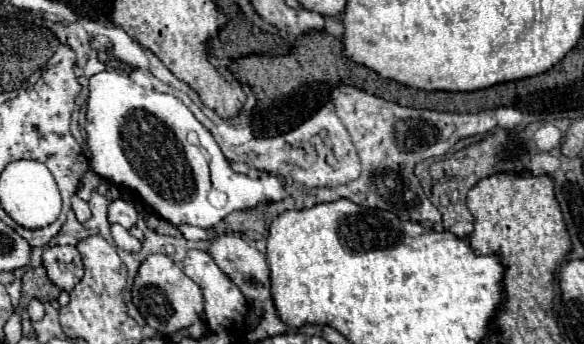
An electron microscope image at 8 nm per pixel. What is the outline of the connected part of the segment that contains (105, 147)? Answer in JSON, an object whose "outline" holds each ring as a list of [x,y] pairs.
{"outline":[[[102,71],[102,73],[98,73],[98,75],[94,75],[94,77],[90,79],[90,97],[88,97],[88,113],[86,113],[86,131],[88,131],[88,147],[90,147],[90,153],[92,153],[92,169],[94,169],[100,177],[104,177],[104,179],[110,179],[110,181],[114,181],[114,183],[122,183],[122,185],[126,185],[126,187],[138,191],[140,197],[142,197],[160,217],[164,217],[164,219],[170,221],[172,225],[188,223],[188,225],[196,225],[196,227],[202,227],[202,229],[210,229],[210,227],[214,227],[218,221],[222,221],[226,215],[230,215],[232,211],[248,211],[248,209],[254,209],[254,207],[260,205],[260,203],[278,203],[278,201],[284,201],[284,197],[286,197],[284,179],[278,177],[278,175],[264,173],[264,175],[260,175],[258,179],[250,179],[250,177],[240,175],[240,173],[234,173],[234,175],[230,175],[230,177],[228,177],[228,173],[226,173],[226,181],[222,181],[220,187],[216,187],[216,205],[214,205],[214,203],[210,201],[210,189],[212,189],[212,185],[214,185],[212,179],[210,179],[210,155],[208,155],[208,151],[204,151],[202,147],[192,145],[192,143],[188,141],[188,133],[196,131],[196,133],[200,133],[198,137],[200,137],[200,143],[202,143],[202,145],[212,145],[212,143],[210,143],[210,135],[208,135],[210,131],[204,129],[204,125],[194,117],[194,113],[192,113],[180,99],[176,99],[174,95],[158,93],[158,91],[154,91],[154,89],[138,87],[138,85],[134,85],[134,83],[130,81],[130,77],[128,77],[126,73]]]}

